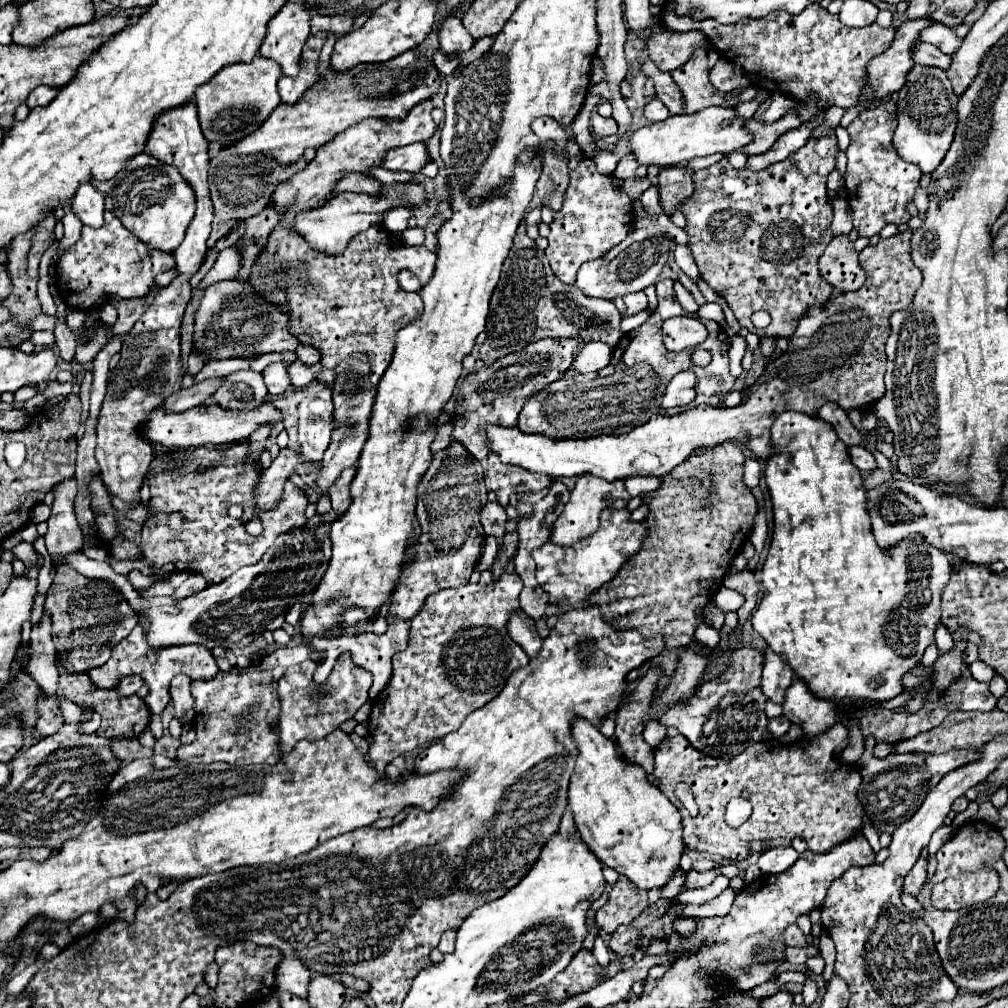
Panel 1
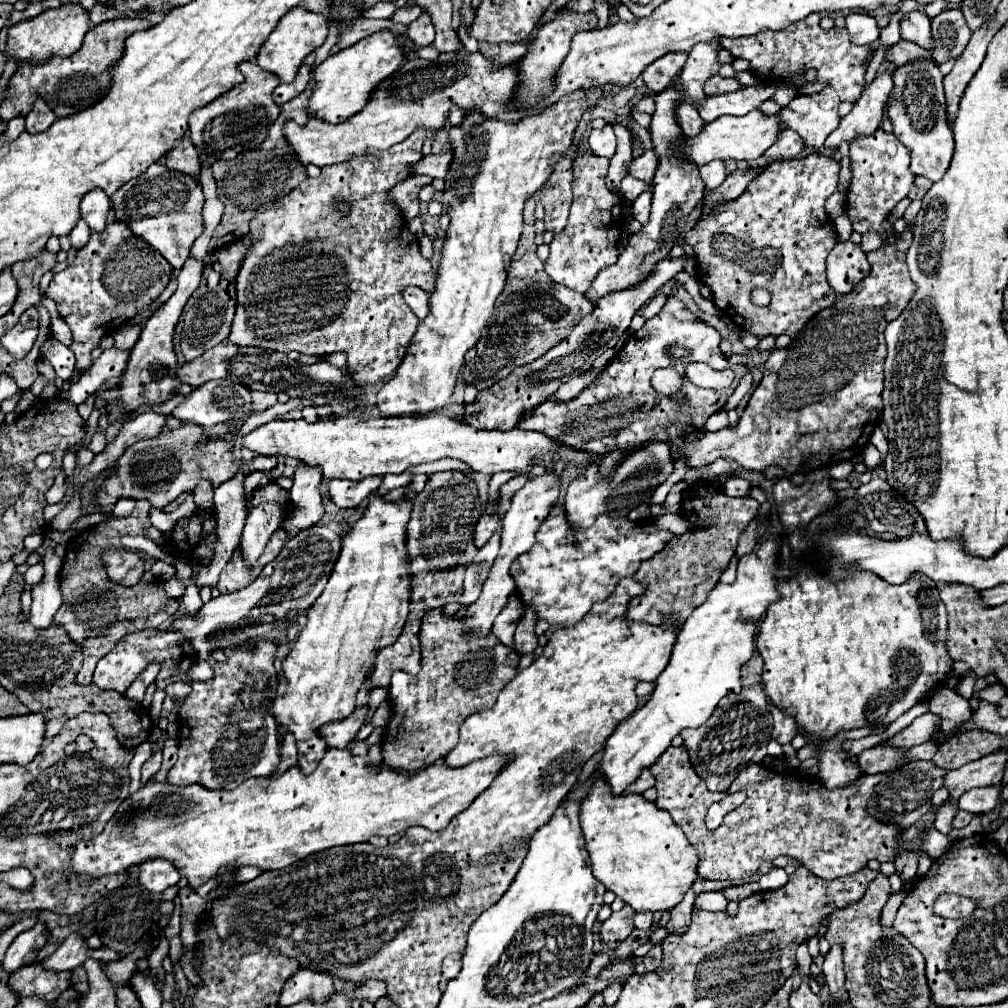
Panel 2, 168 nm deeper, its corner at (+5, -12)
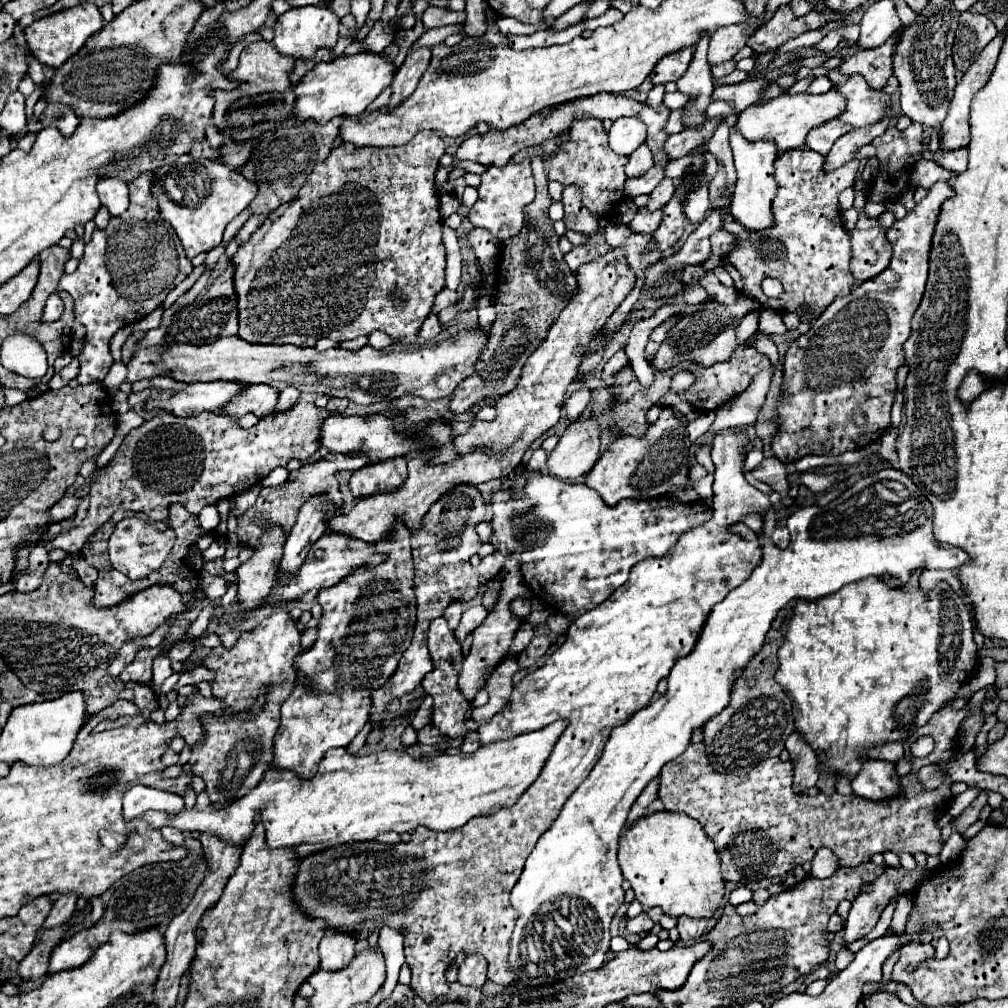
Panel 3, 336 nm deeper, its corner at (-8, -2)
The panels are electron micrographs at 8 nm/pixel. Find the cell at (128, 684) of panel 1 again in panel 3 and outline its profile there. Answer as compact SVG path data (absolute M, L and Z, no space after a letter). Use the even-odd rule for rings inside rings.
M184 640L184 642L176 644L176 646L172 646L170 652L168 652L168 656L170 656L170 660L186 660L192 654L194 646L196 646L194 640Z

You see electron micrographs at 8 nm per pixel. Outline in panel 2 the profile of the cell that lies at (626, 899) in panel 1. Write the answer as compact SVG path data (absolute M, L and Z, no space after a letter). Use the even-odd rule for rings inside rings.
M627 904L619 910L613 912L603 924L601 924L601 940L609 946L615 948L621 940L625 940L631 932L633 932L633 908L629 908Z

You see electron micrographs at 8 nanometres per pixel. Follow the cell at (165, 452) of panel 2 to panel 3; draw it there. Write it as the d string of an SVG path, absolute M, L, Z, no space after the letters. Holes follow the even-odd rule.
M300 402L294 408L290 408L288 412L268 414L254 428L244 430L238 426L238 422L234 418L226 418L216 412L202 412L192 418L178 418L174 414L158 412L152 420L134 428L124 438L122 446L118 448L118 452L110 460L106 470L102 470L102 474L90 486L90 508L88 508L86 518L80 522L80 526L76 526L68 532L60 532L52 540L52 546L62 548L70 554L80 552L86 538L96 528L106 524L110 520L110 516L120 508L132 510L132 512L146 512L150 516L150 520L160 522L160 520L168 518L170 504L182 504L188 512L198 514L208 504L216 504L218 500L238 496L238 494L250 490L252 486L256 486L274 468L286 466L288 460L296 458L296 460L306 462L320 448L318 438L322 436L320 434L322 432L322 418L326 418L326 414L338 414L338 412L328 410L328 408L316 408L314 404L308 404L308 402Z

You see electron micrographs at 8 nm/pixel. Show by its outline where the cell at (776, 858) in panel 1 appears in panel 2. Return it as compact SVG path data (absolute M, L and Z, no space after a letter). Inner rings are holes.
M775 866L771 872L767 872L759 878L759 886L761 886L761 890L775 890L775 888L783 886L787 882L787 878L789 878L787 872L783 868Z

